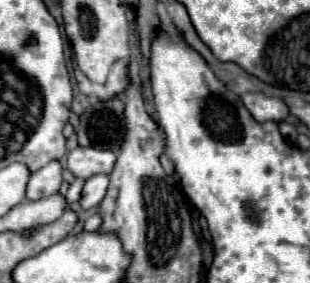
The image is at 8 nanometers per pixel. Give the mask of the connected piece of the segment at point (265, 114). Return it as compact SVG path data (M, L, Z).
M248 92L248 94L242 94L240 98L258 122L266 122L266 120L282 122L290 116L288 104L276 96L266 96L264 92Z

